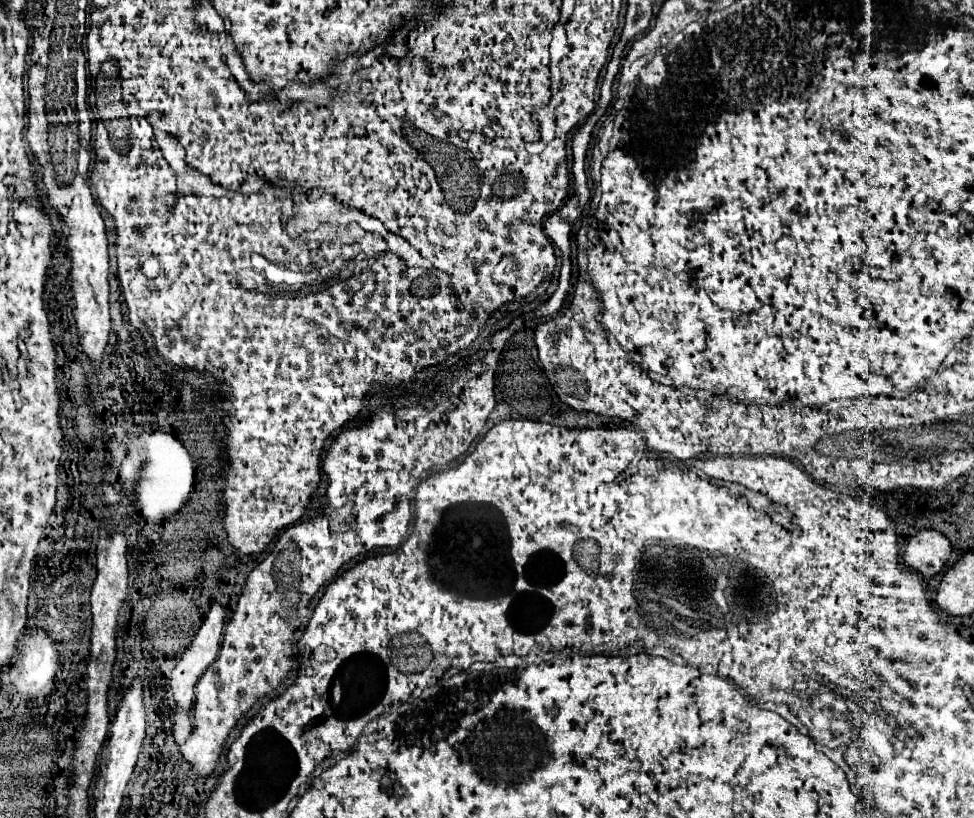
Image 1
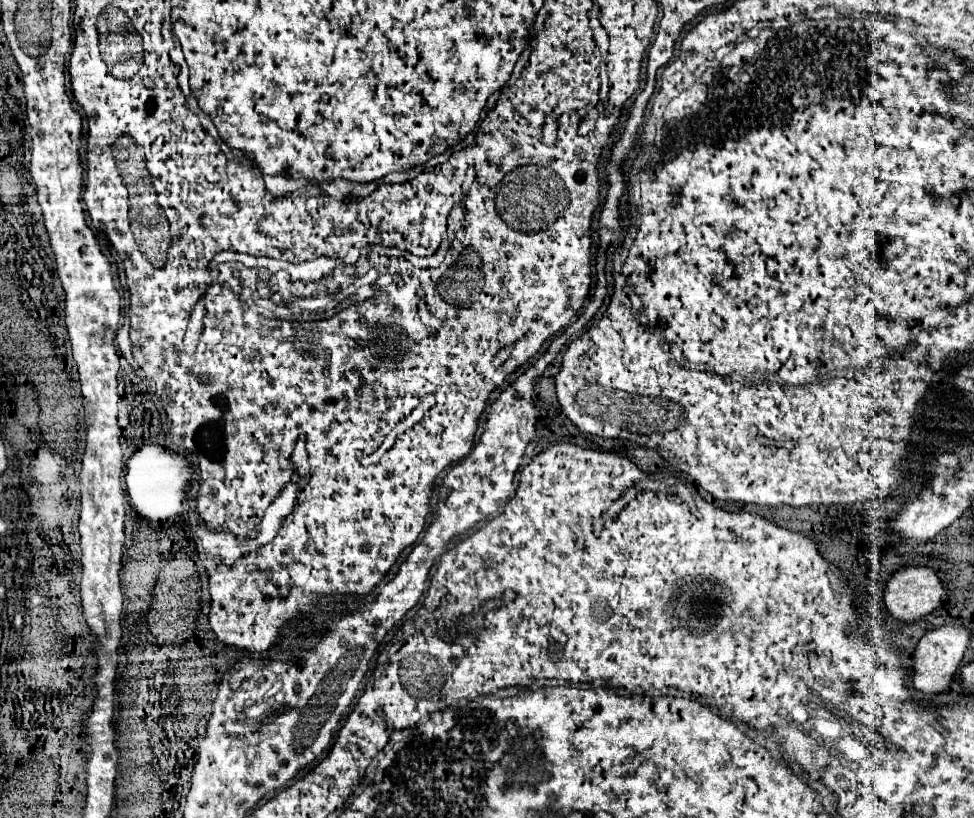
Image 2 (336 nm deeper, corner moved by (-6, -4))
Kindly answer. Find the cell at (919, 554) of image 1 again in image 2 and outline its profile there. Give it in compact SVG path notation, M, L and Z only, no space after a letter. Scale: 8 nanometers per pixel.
M904 566L888 580L884 602L894 618L910 624L938 608L942 592L942 582L932 568Z

